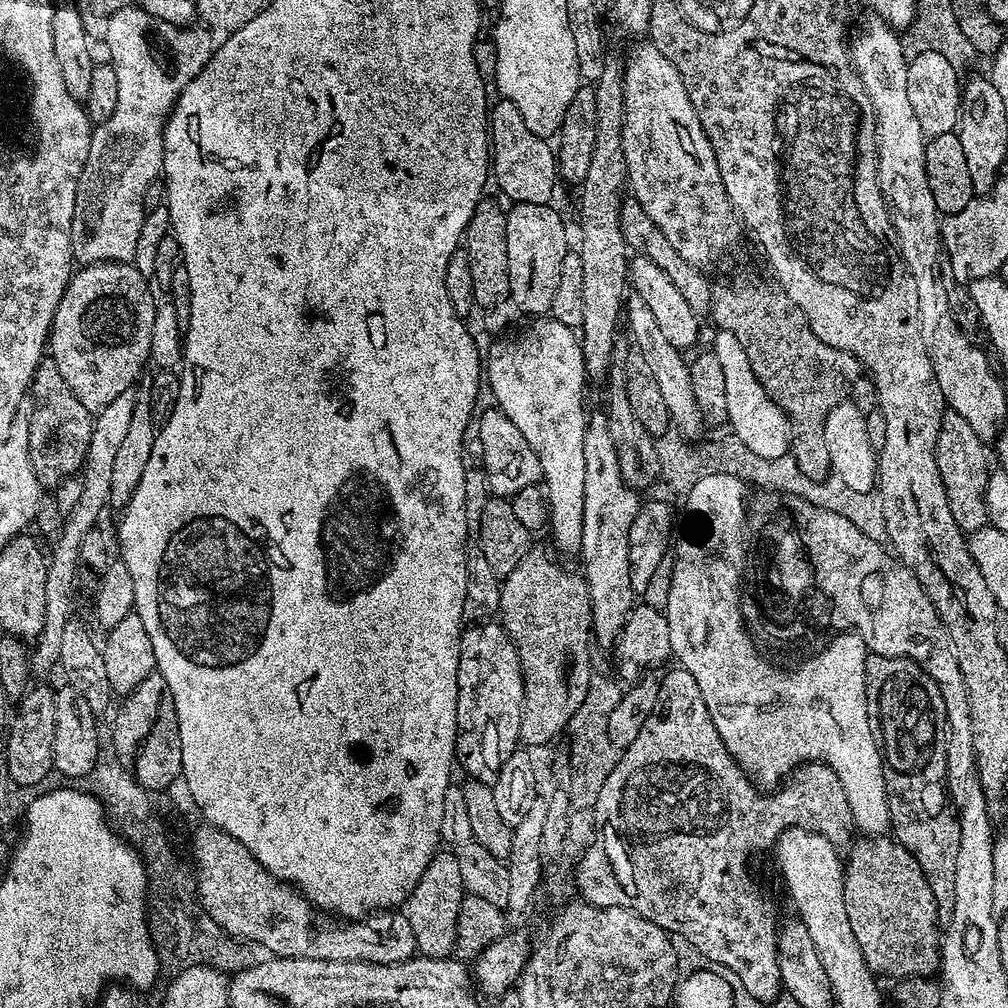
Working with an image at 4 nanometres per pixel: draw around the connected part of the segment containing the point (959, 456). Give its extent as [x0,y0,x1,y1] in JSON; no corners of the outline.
[936,410,990,534]

